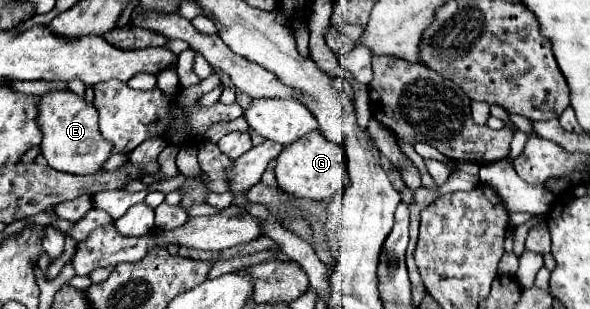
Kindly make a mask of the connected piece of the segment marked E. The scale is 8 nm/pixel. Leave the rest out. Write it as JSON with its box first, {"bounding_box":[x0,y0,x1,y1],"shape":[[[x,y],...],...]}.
{"bounding_box":[37,89,111,175],"shape":[[[57,89],[41,95],[37,105],[37,123],[43,131],[41,141],[41,153],[47,159],[49,167],[63,171],[63,173],[75,173],[75,175],[91,175],[99,171],[99,167],[107,161],[111,143],[107,143],[101,137],[99,123],[97,123],[97,111],[91,103],[85,101],[83,95],[77,95],[69,89]]]}

